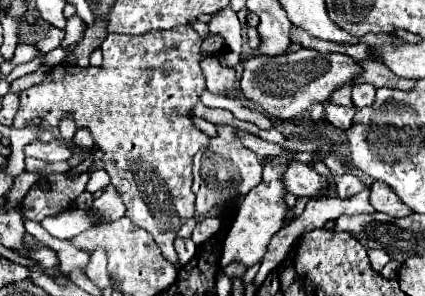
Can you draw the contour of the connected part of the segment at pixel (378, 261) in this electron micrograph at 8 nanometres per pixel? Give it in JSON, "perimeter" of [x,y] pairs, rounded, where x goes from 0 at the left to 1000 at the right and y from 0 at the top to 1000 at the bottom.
{"perimeter":[[[866,845],[866,865],[871,865],[871,885],[875,885],[875,905],[885,919],[894,919],[922,872],[904,851],[904,845]]]}

